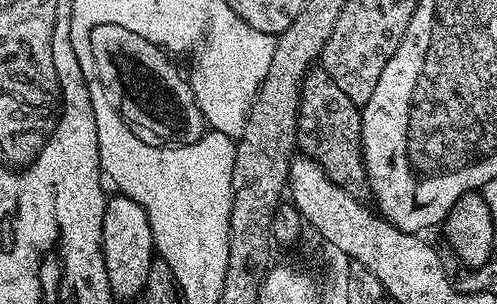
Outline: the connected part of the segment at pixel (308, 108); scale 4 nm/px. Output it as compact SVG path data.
M320 68L311 69L301 84L296 145L303 155L317 160L340 189L357 198L367 195L368 176L361 150L361 109Z

